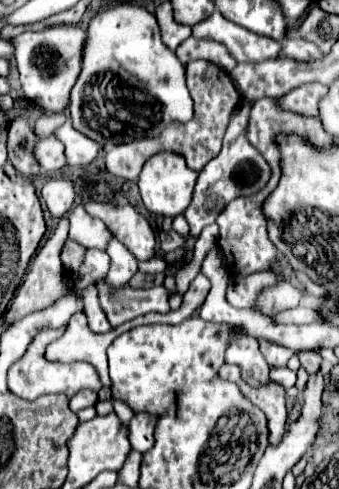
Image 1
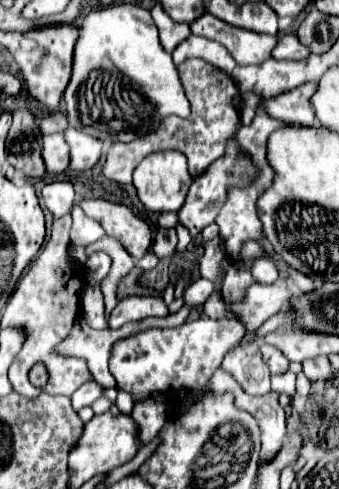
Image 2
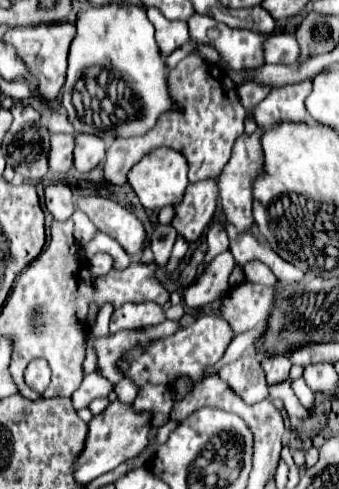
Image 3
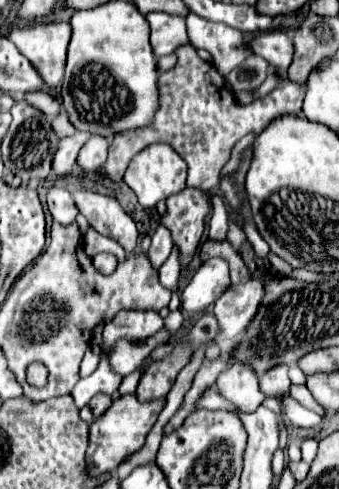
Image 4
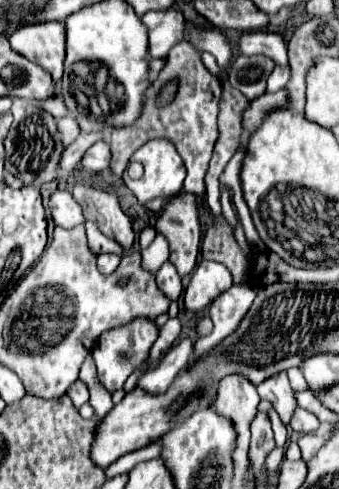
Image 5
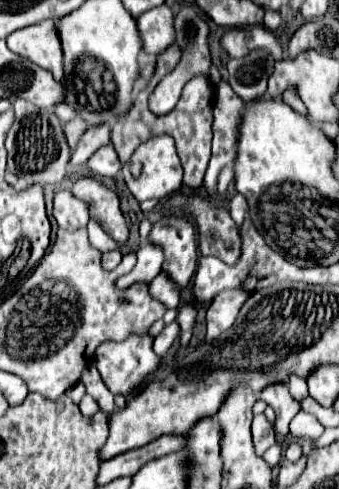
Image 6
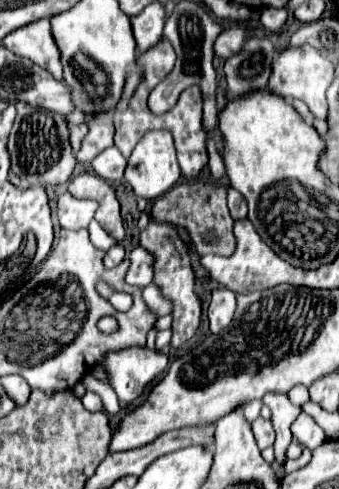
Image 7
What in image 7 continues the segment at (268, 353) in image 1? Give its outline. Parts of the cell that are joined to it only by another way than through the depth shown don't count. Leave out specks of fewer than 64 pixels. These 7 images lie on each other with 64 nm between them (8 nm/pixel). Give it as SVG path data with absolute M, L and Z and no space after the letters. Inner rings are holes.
M268 392L262 400L272 410L272 426L274 426L274 432L276 432L276 442L274 442L276 462L282 464L286 460L286 450L288 450L290 440L292 440L290 424L300 414L300 406L294 406L288 400L288 396L280 394L280 392Z

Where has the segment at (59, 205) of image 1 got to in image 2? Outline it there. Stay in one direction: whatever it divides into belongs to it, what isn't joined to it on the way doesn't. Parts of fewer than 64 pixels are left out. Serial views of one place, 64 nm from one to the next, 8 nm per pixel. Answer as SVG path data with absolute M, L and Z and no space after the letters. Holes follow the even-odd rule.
M70 180L48 182L42 188L42 196L44 196L44 204L48 206L48 210L52 212L54 218L70 214L72 206L74 206L74 186Z

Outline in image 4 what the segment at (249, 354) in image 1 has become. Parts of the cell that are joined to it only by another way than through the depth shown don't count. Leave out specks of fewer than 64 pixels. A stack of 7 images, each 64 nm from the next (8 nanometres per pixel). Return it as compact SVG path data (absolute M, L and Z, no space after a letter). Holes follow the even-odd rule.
M236 362L226 368L216 386L224 398L234 402L242 412L254 412L264 402L264 392L260 390L258 374L244 362Z

